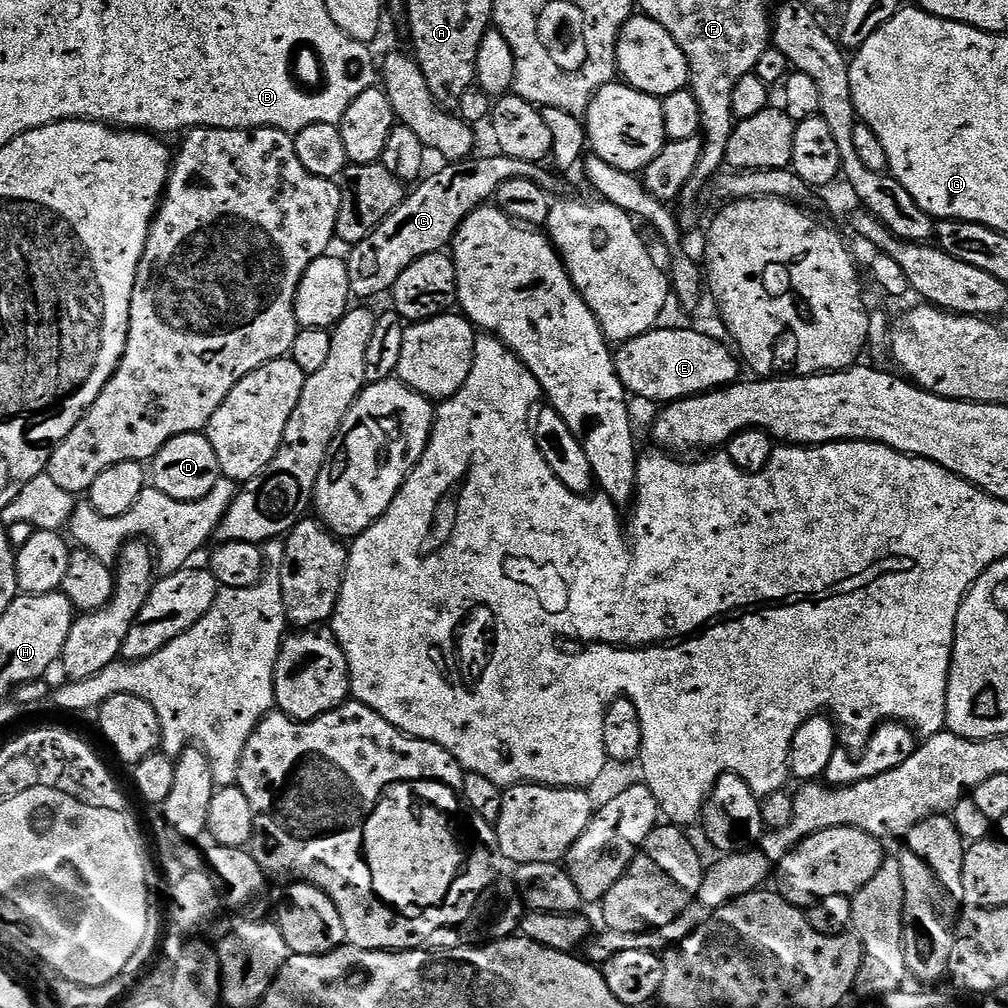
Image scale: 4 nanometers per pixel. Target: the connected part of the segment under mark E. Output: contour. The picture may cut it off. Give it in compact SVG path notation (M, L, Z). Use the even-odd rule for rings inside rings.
M692 326L664 327L645 330L625 339L621 343L624 345L615 349L616 373L633 397L675 402L685 396L698 396L718 388L726 388L741 379L741 361L727 343L710 338L706 334L698 334Z

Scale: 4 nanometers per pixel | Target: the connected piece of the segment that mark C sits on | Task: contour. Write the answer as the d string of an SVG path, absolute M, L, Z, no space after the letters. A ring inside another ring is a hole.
M503 154L495 155L484 158L476 156L465 161L455 161L445 165L446 168L442 169L437 176L430 177L431 175L429 175L427 178L421 179L405 195L404 201L382 220L370 235L364 237L351 249L352 257L347 257L346 263L348 277L352 283L353 297L376 296L379 292L387 293L406 266L414 263L419 256L427 256L430 252L441 251L451 241L460 221L475 208L491 201L488 199L494 194L497 195L502 184L514 178L535 179L537 177L535 165L522 160L510 159Z

